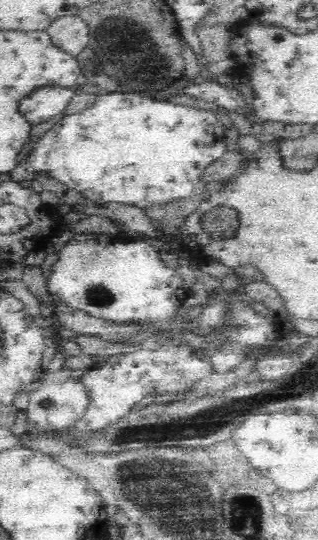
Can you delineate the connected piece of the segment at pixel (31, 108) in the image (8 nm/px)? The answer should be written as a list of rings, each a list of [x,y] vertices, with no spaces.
[[[42,87],[30,94],[30,98],[21,100],[18,110],[30,124],[40,124],[61,114],[75,93],[76,90],[73,89]]]

